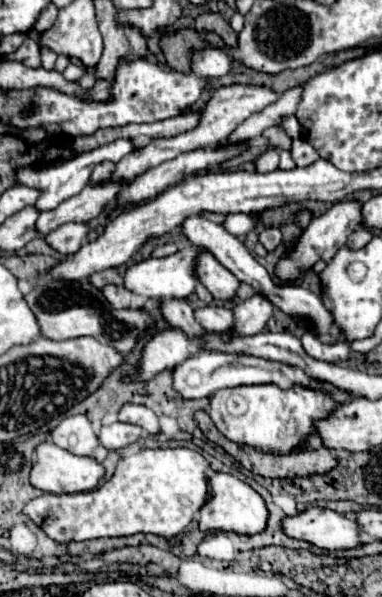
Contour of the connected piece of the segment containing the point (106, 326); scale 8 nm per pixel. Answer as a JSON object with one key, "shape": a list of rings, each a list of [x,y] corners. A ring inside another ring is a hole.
{"shape":[[[48,281],[48,283],[40,283],[38,287],[34,287],[28,295],[26,301],[30,305],[30,309],[34,311],[44,337],[50,339],[74,339],[74,337],[94,337],[98,339],[102,345],[110,345],[114,349],[118,349],[120,353],[132,353],[138,345],[138,341],[142,341],[144,337],[150,337],[154,333],[154,325],[156,325],[156,317],[146,311],[146,309],[114,309],[110,307],[110,303],[106,301],[106,297],[102,295],[100,289],[96,289],[94,285],[84,281],[84,289],[80,281]]]}

